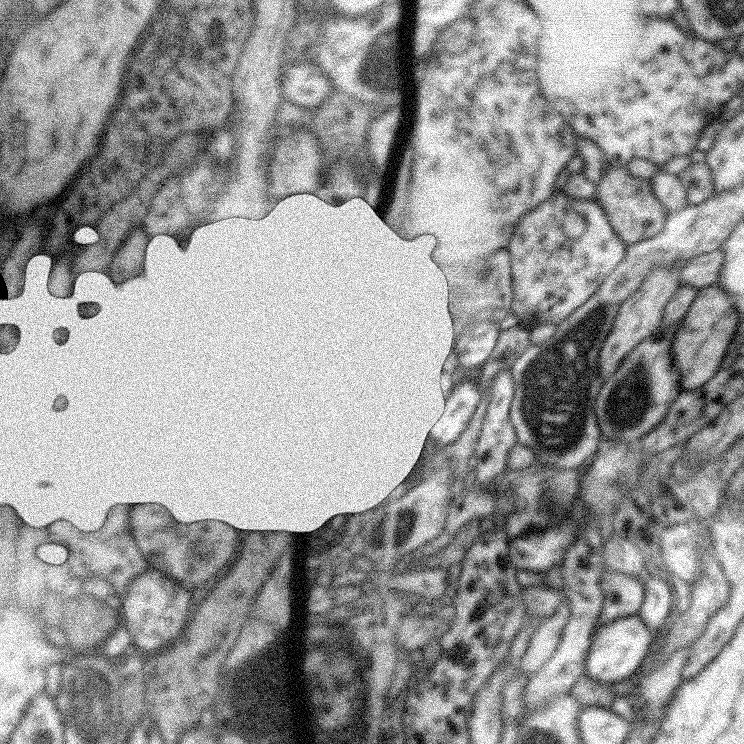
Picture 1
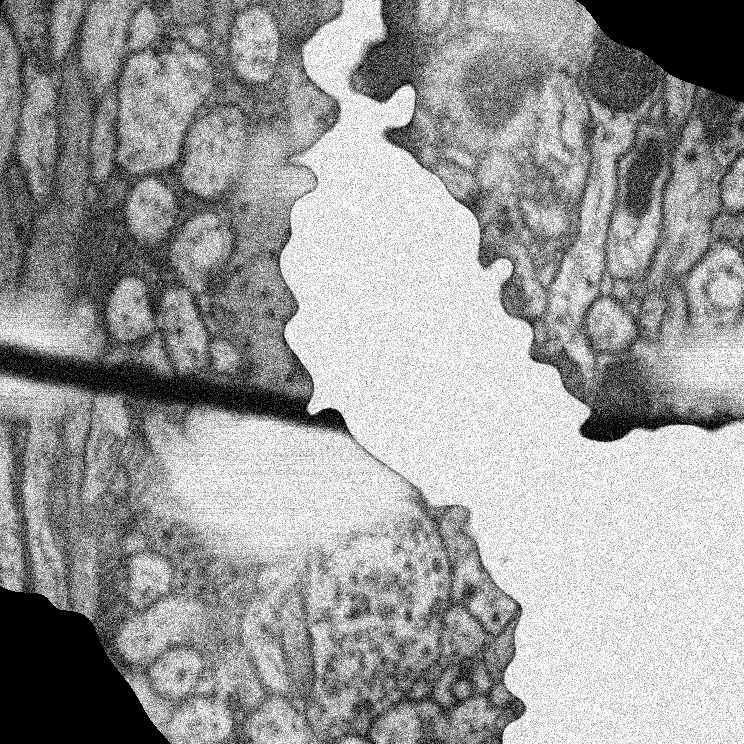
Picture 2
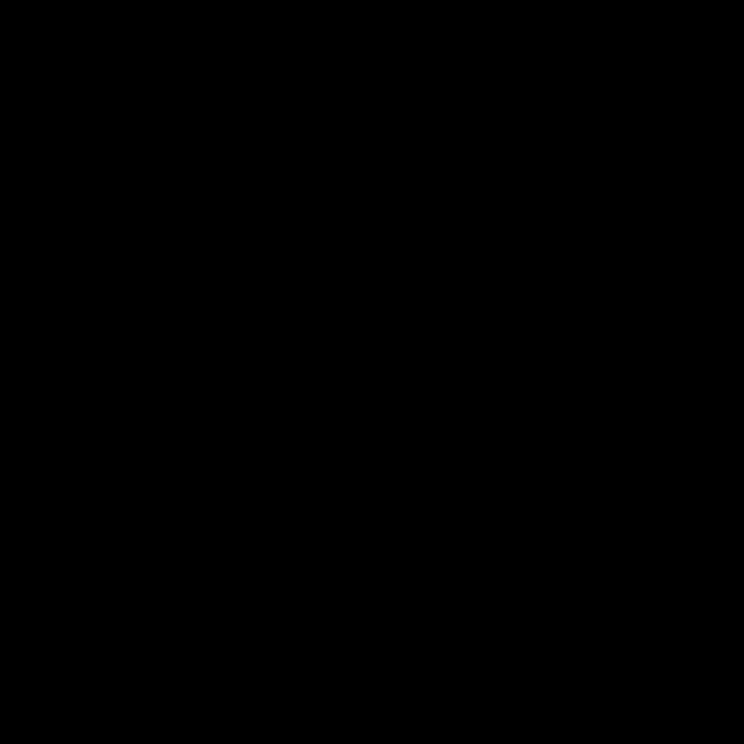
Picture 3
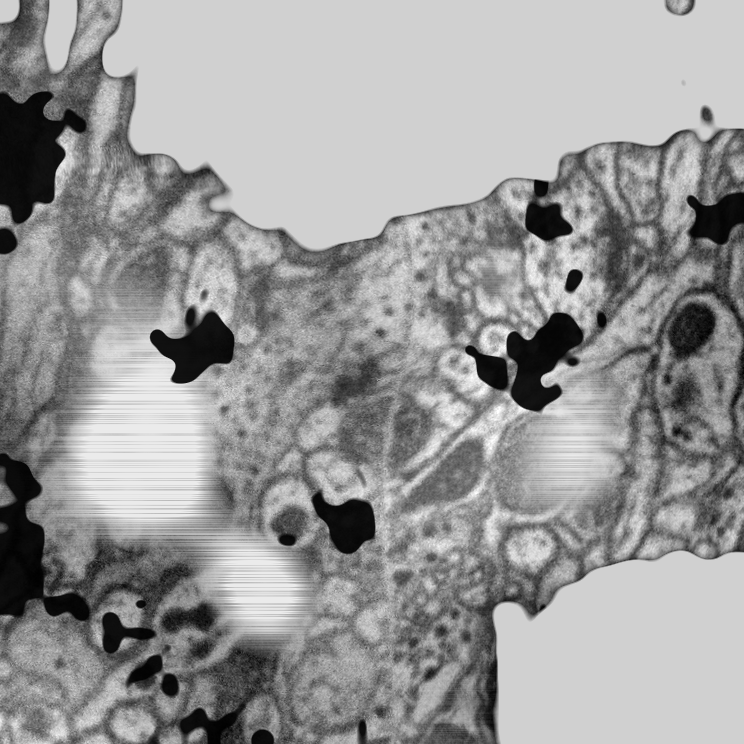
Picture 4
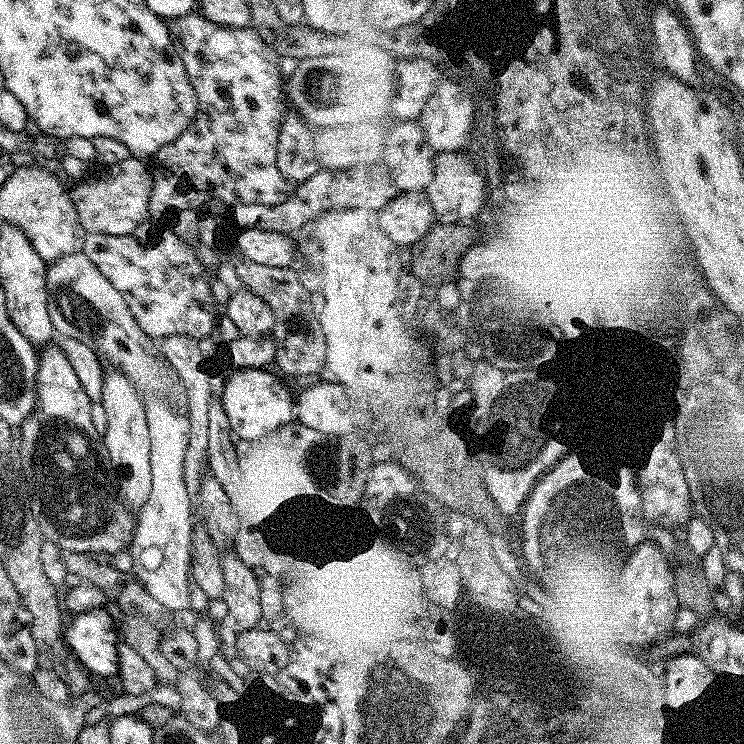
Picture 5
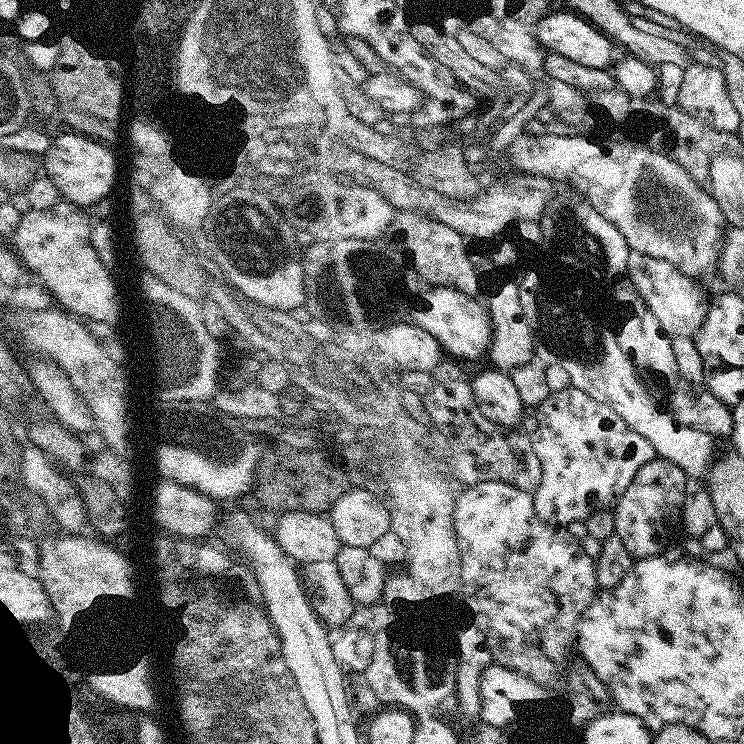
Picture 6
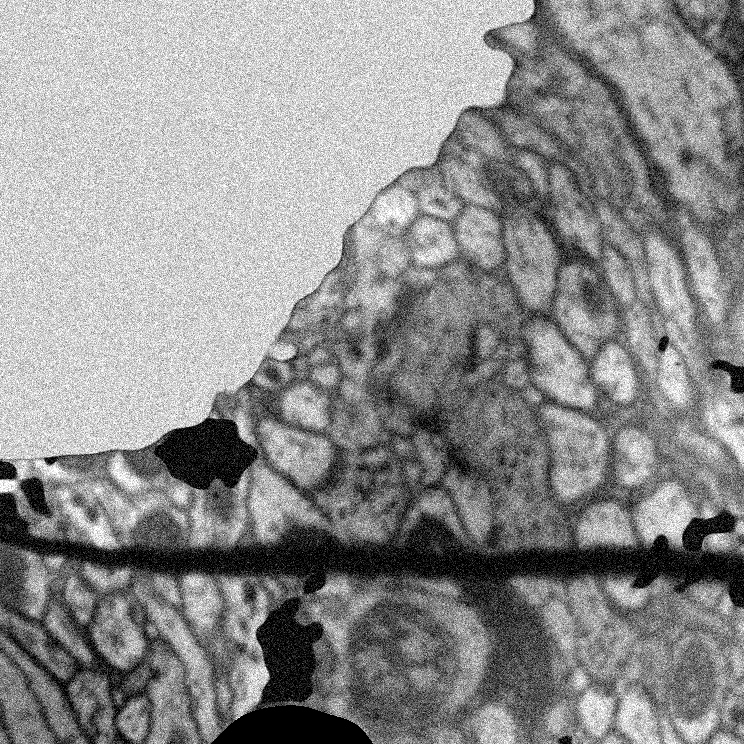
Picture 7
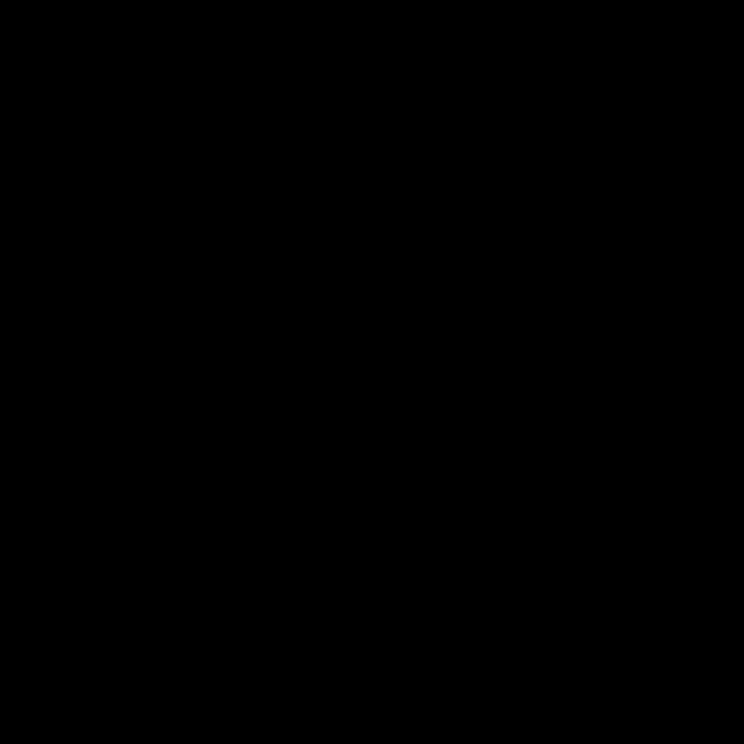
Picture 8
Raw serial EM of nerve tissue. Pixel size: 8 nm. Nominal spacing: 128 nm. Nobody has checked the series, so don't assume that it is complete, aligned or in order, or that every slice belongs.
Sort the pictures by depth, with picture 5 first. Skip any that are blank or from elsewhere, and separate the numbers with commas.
5, 6, 1, 7, 2, 4

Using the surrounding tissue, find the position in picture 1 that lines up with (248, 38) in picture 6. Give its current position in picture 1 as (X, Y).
(323, 697)

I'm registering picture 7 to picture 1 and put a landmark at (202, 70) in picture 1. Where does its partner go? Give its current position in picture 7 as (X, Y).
(520, 97)

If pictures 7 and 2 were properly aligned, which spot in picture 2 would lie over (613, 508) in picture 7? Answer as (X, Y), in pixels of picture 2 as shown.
(194, 191)

